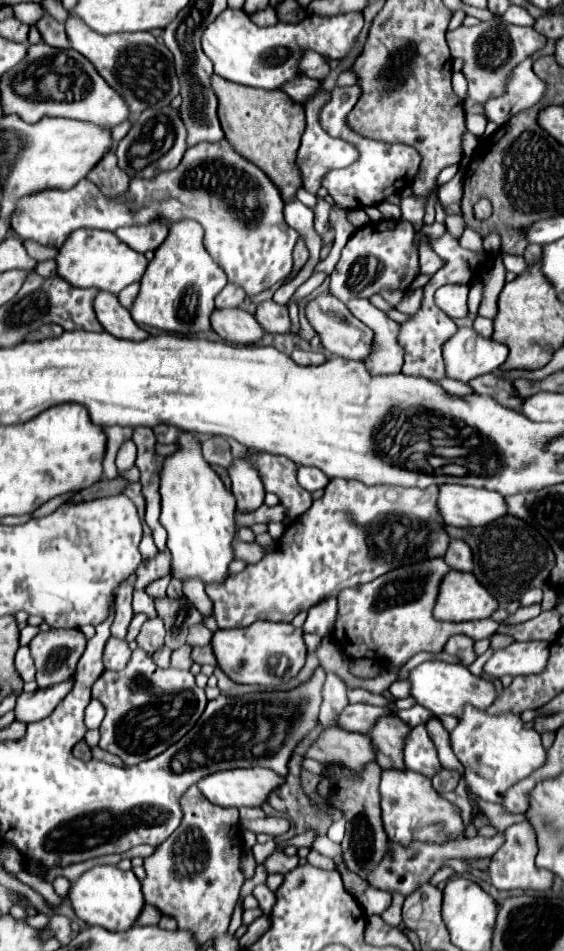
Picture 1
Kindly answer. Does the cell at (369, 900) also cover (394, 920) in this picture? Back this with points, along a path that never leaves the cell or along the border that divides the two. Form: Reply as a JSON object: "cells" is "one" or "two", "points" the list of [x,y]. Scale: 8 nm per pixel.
{"cells":"two","points":[[381,915],[386,909],[388,909],[391,906],[392,893]]}

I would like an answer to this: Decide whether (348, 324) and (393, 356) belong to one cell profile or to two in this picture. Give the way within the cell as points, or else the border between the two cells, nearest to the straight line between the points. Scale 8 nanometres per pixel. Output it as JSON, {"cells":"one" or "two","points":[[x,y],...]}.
{"cells":"two","points":[[346,303],[347,308],[349,308],[349,310],[359,320],[361,320],[361,322],[364,322],[374,332],[373,351],[363,361]]}

